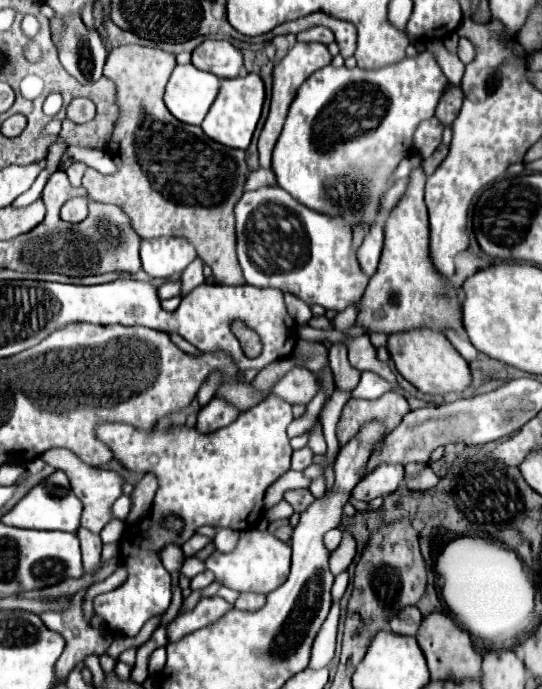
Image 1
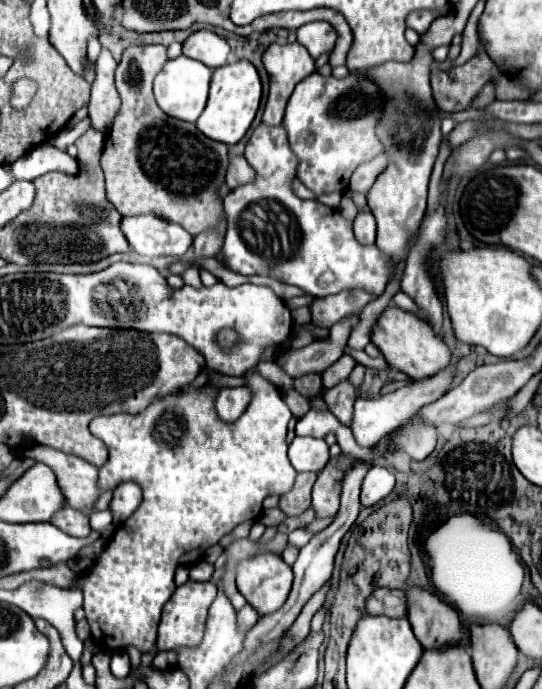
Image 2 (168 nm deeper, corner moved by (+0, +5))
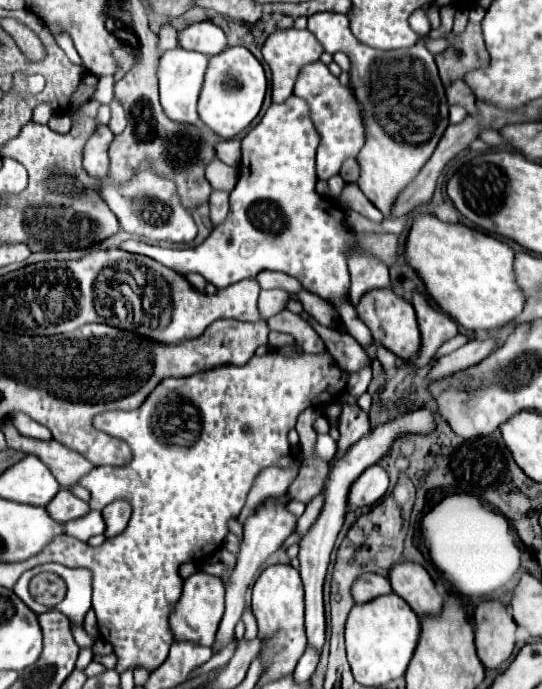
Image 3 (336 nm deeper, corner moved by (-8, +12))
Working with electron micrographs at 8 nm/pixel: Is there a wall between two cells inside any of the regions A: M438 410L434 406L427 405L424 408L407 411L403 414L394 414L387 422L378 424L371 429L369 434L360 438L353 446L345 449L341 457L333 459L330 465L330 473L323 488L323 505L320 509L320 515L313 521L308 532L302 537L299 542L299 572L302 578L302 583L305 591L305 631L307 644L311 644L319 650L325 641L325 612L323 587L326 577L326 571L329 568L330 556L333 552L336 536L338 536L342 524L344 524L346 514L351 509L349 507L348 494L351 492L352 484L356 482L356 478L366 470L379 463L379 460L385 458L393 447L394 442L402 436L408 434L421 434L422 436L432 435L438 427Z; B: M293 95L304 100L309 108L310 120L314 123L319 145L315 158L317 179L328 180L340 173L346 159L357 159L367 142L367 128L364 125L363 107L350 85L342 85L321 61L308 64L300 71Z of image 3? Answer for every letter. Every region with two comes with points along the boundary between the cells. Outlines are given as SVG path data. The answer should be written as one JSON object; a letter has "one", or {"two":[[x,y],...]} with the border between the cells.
{"A":"one","B":"one"}

